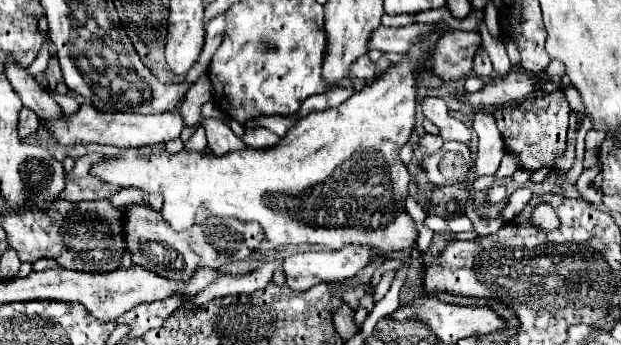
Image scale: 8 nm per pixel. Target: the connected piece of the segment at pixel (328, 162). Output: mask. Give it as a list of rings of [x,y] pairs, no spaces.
[[[430,34],[422,44],[416,44],[402,62],[390,66],[370,86],[364,86],[334,110],[304,116],[286,132],[278,146],[246,146],[222,156],[186,148],[170,154],[164,146],[154,146],[148,154],[140,154],[138,146],[124,146],[120,148],[122,154],[96,162],[90,174],[120,188],[138,188],[146,194],[162,194],[162,214],[174,230],[190,228],[194,224],[196,210],[202,206],[220,218],[238,218],[240,222],[262,224],[266,240],[272,246],[318,244],[338,250],[344,244],[370,244],[384,252],[410,248],[418,238],[418,230],[404,208],[404,198],[408,194],[408,170],[398,154],[414,130],[418,84],[416,68],[422,66],[420,56],[424,56],[434,42],[436,34]]]

